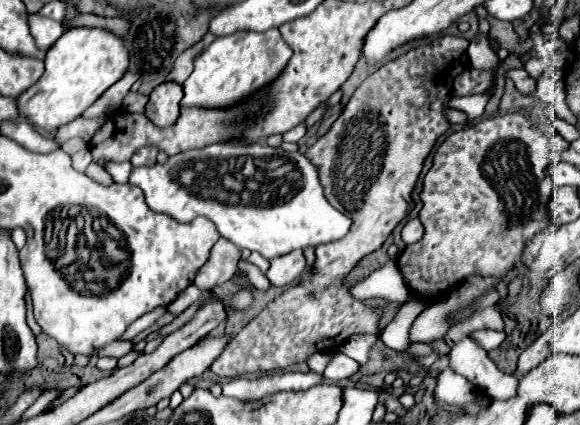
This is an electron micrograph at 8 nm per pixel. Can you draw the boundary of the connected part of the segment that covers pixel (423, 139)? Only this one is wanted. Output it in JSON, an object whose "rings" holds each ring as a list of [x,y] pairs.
{"rings":[[[436,36],[430,44],[412,48],[412,50],[408,50],[406,54],[402,54],[402,56],[390,60],[388,64],[384,64],[382,68],[378,68],[374,74],[370,74],[370,76],[356,88],[356,92],[354,92],[352,98],[348,100],[344,112],[342,112],[340,118],[332,124],[332,128],[330,128],[324,136],[320,136],[318,142],[316,142],[314,146],[310,146],[310,148],[306,150],[306,158],[318,168],[320,182],[322,182],[322,186],[324,186],[324,194],[326,194],[328,202],[334,204],[334,208],[340,208],[344,214],[350,214],[350,216],[352,216],[352,220],[354,220],[354,222],[352,222],[352,228],[350,228],[348,236],[344,236],[344,240],[336,240],[336,242],[332,242],[332,244],[322,244],[320,248],[316,248],[316,270],[314,270],[314,274],[312,274],[308,280],[300,282],[296,288],[286,290],[286,292],[284,292],[282,296],[278,296],[272,304],[268,304],[254,320],[248,322],[248,324],[242,328],[242,332],[240,332],[238,336],[234,336],[234,338],[228,342],[228,346],[224,348],[224,352],[222,352],[222,354],[214,360],[214,364],[210,366],[214,374],[224,376],[224,378],[236,378],[236,376],[242,376],[242,374],[248,374],[248,372],[258,372],[258,370],[266,370],[266,372],[268,372],[268,370],[274,370],[274,368],[286,368],[286,366],[290,366],[290,364],[294,364],[294,362],[306,360],[306,358],[312,356],[314,352],[334,352],[334,350],[338,350],[352,334],[358,334],[358,332],[378,334],[378,328],[376,328],[376,326],[378,326],[380,312],[378,312],[378,310],[372,310],[372,308],[364,306],[360,300],[352,298],[350,292],[348,292],[348,286],[344,286],[342,280],[344,280],[344,276],[346,276],[366,254],[370,254],[372,250],[378,250],[378,248],[384,244],[384,240],[392,234],[392,230],[396,228],[396,224],[410,212],[410,206],[412,206],[410,192],[412,192],[412,188],[414,188],[414,184],[416,184],[416,180],[418,180],[418,174],[420,174],[420,170],[422,170],[422,164],[424,164],[426,156],[430,154],[432,146],[436,144],[438,136],[442,136],[442,134],[452,126],[452,124],[448,122],[448,118],[446,118],[446,110],[450,110],[448,104],[450,104],[450,100],[456,96],[456,94],[454,94],[454,78],[456,78],[458,74],[462,74],[464,70],[470,68],[468,52],[466,52],[466,50],[468,50],[468,40],[466,40],[466,38],[460,38],[460,36]]]}

